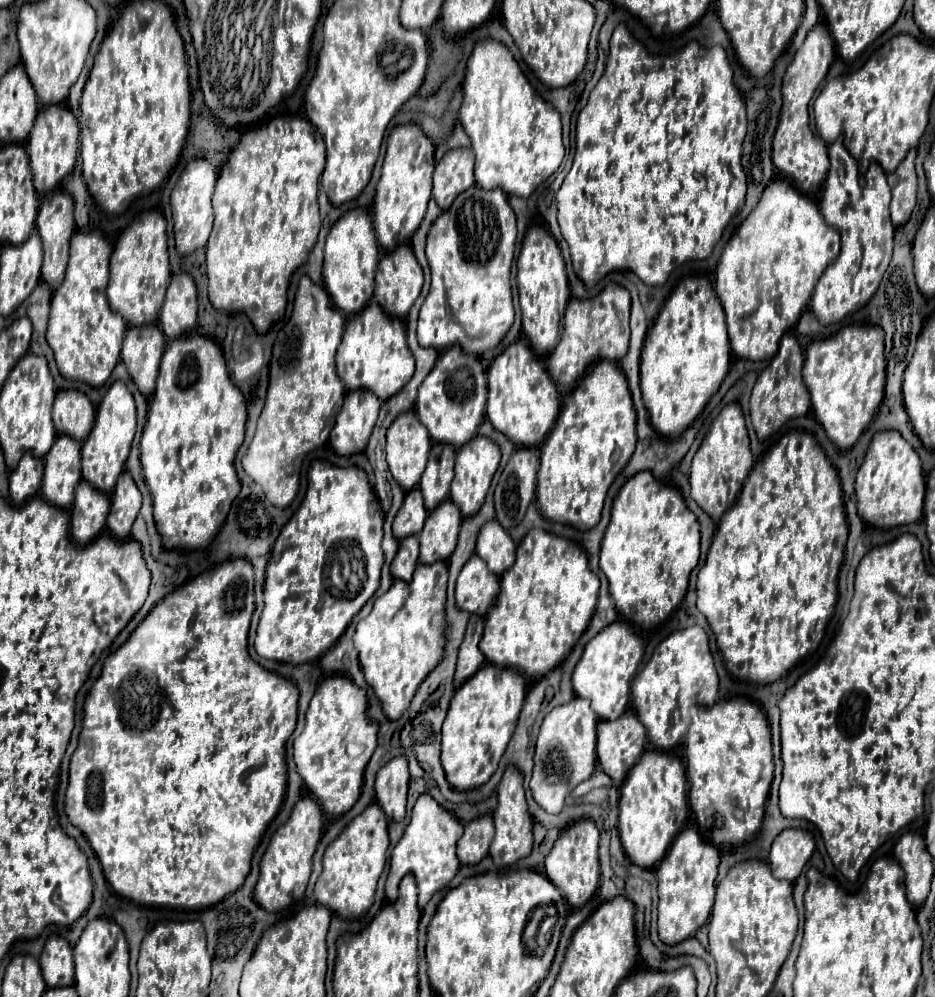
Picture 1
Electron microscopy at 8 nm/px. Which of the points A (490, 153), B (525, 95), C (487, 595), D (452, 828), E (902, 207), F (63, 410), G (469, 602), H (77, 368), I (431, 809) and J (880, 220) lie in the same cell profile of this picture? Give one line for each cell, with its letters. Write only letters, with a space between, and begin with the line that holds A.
A B
C G
D I
E
F
H
J

